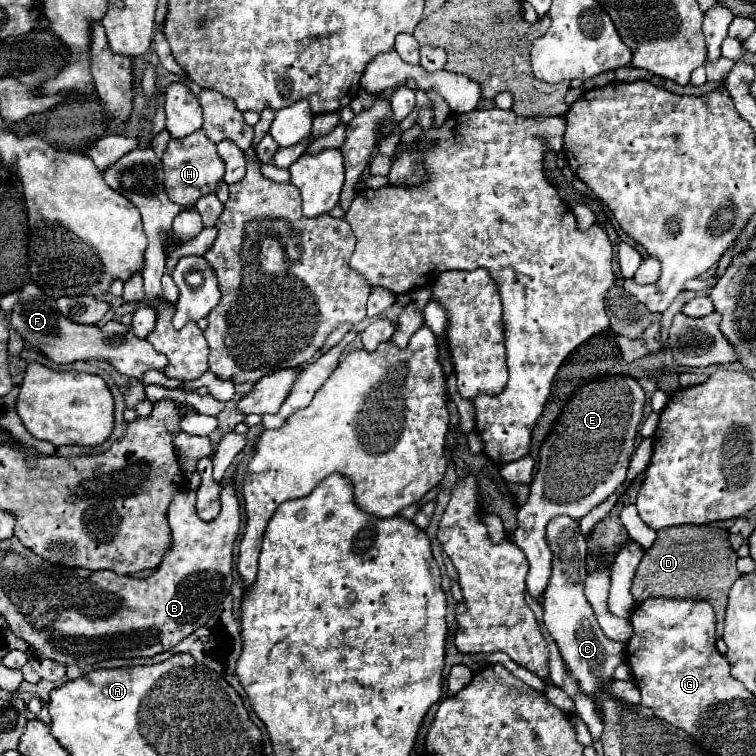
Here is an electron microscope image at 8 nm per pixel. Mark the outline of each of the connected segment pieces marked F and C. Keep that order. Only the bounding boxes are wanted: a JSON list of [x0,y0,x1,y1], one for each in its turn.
[[10,284,168,380],[544,516,626,700]]

